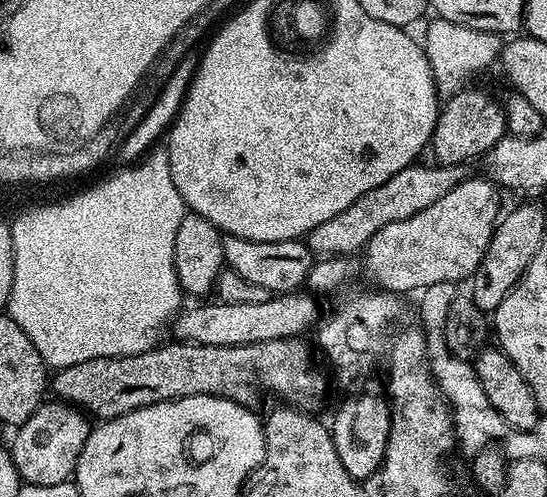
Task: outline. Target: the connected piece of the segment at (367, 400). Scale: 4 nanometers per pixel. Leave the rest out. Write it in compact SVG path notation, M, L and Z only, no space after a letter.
M358 391L355 395L350 395L343 401L338 412L334 415L334 423L329 424L330 436L336 445L336 453L340 457L340 462L344 464L344 469L352 478L359 481L367 481L379 474L382 462L386 456L386 446L390 436L390 401L385 394L377 395L374 391Z

